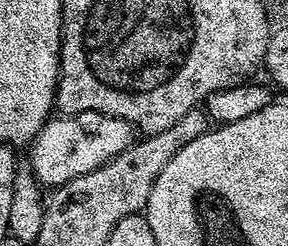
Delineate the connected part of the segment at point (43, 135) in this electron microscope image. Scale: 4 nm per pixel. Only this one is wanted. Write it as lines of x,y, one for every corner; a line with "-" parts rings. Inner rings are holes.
97,111
55,115
48,120
29,146
29,158
36,179
43,187
58,187
97,171
137,140
136,130
125,119
-
59,116
59,117
58,117

